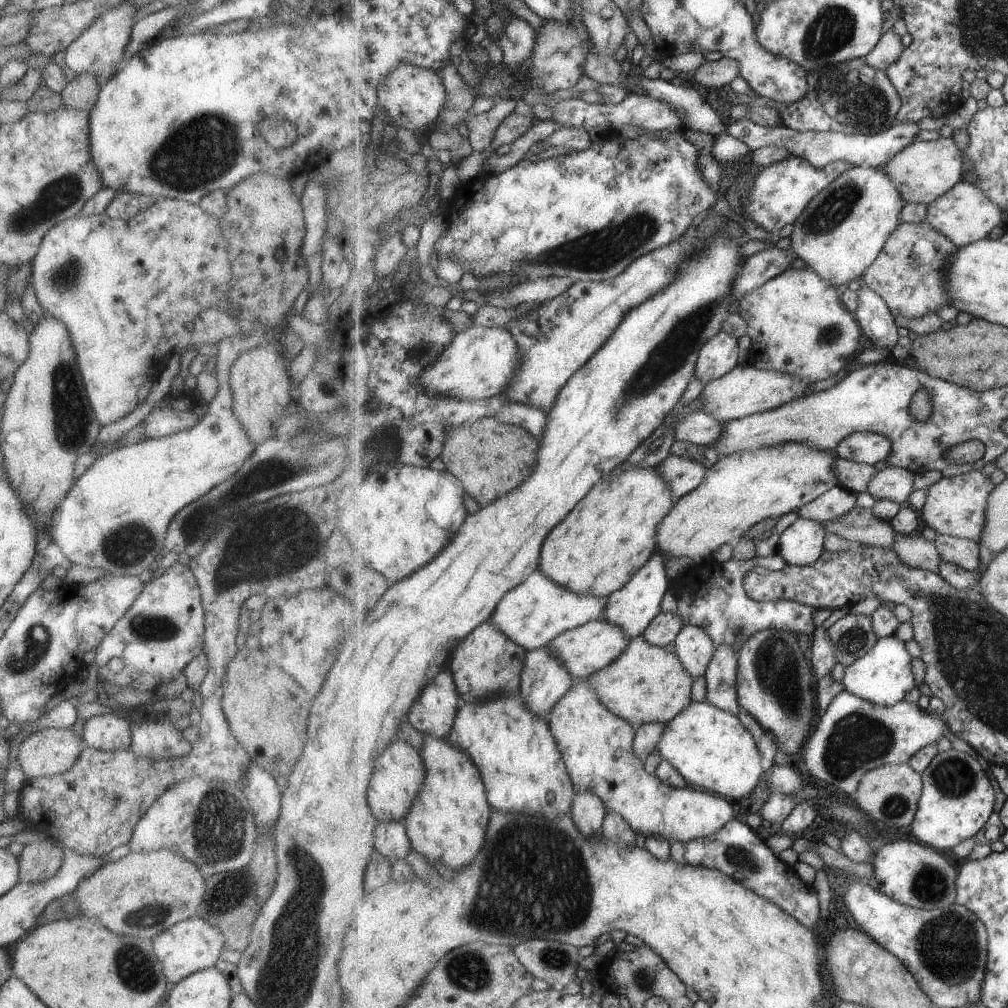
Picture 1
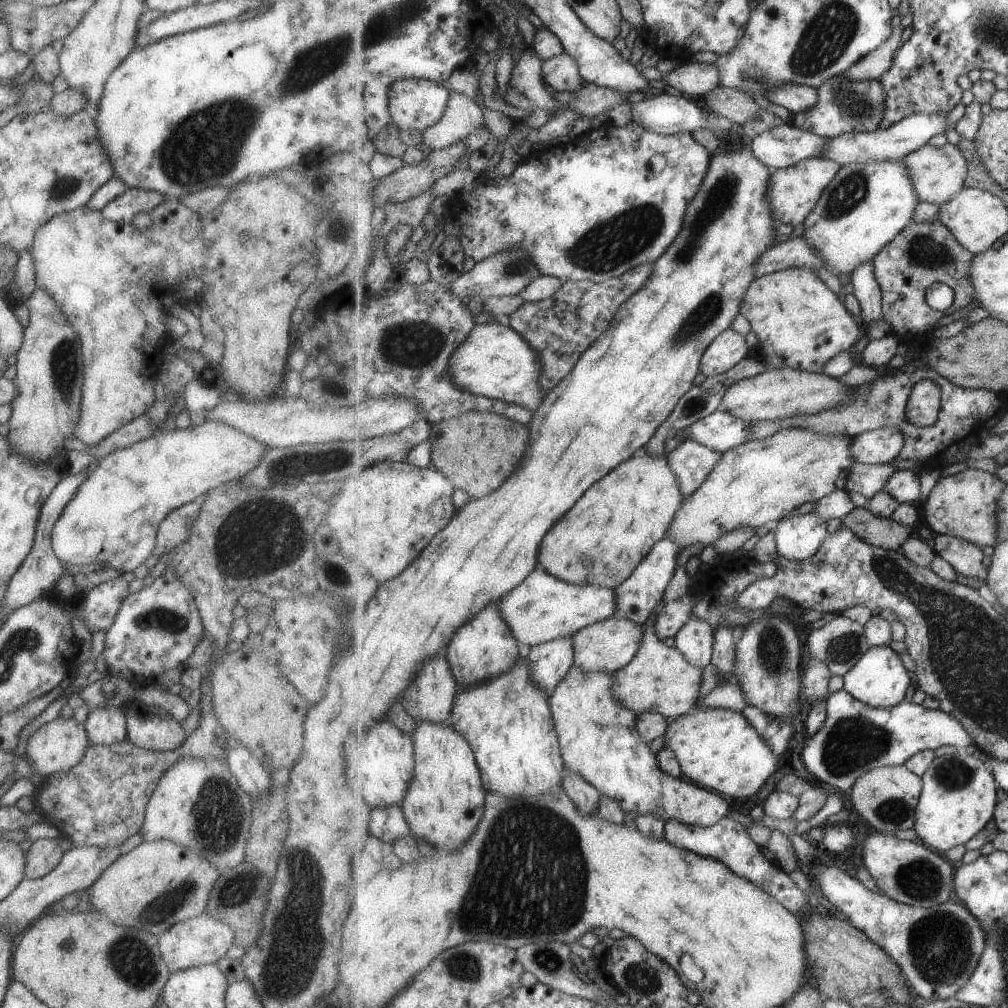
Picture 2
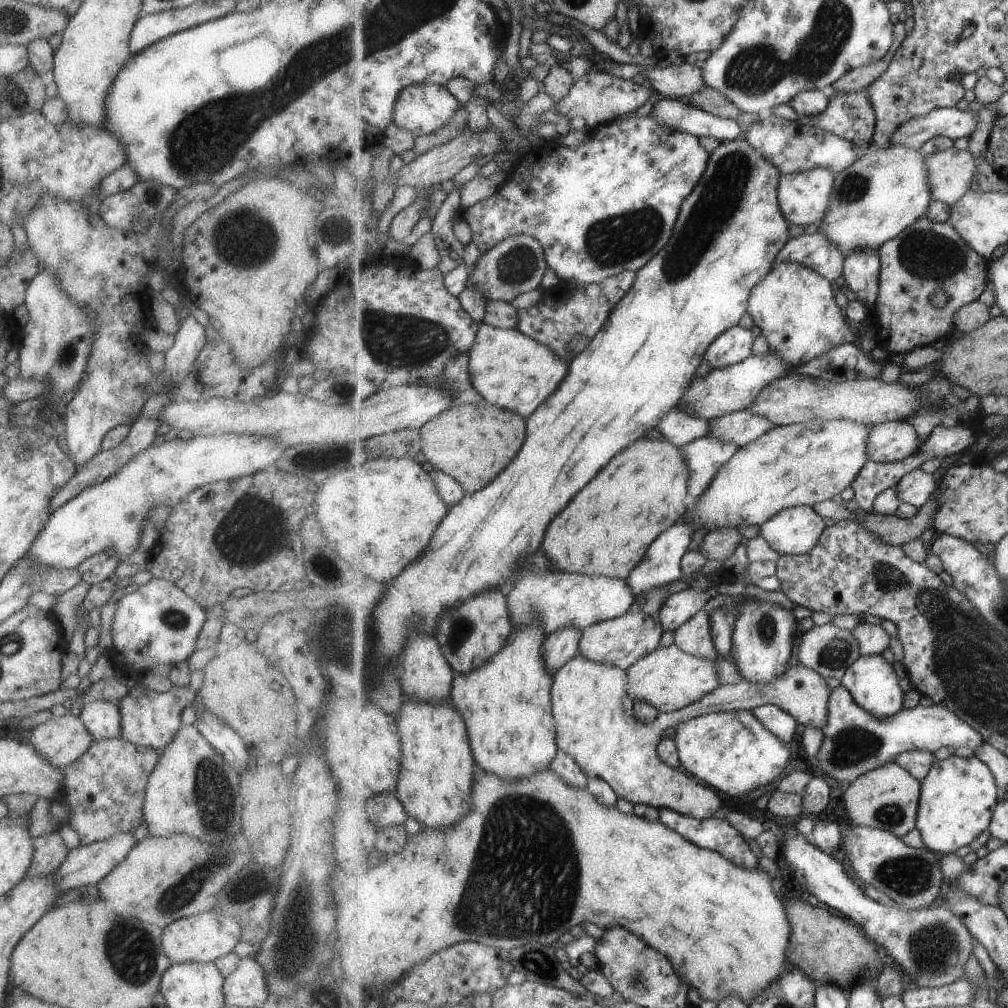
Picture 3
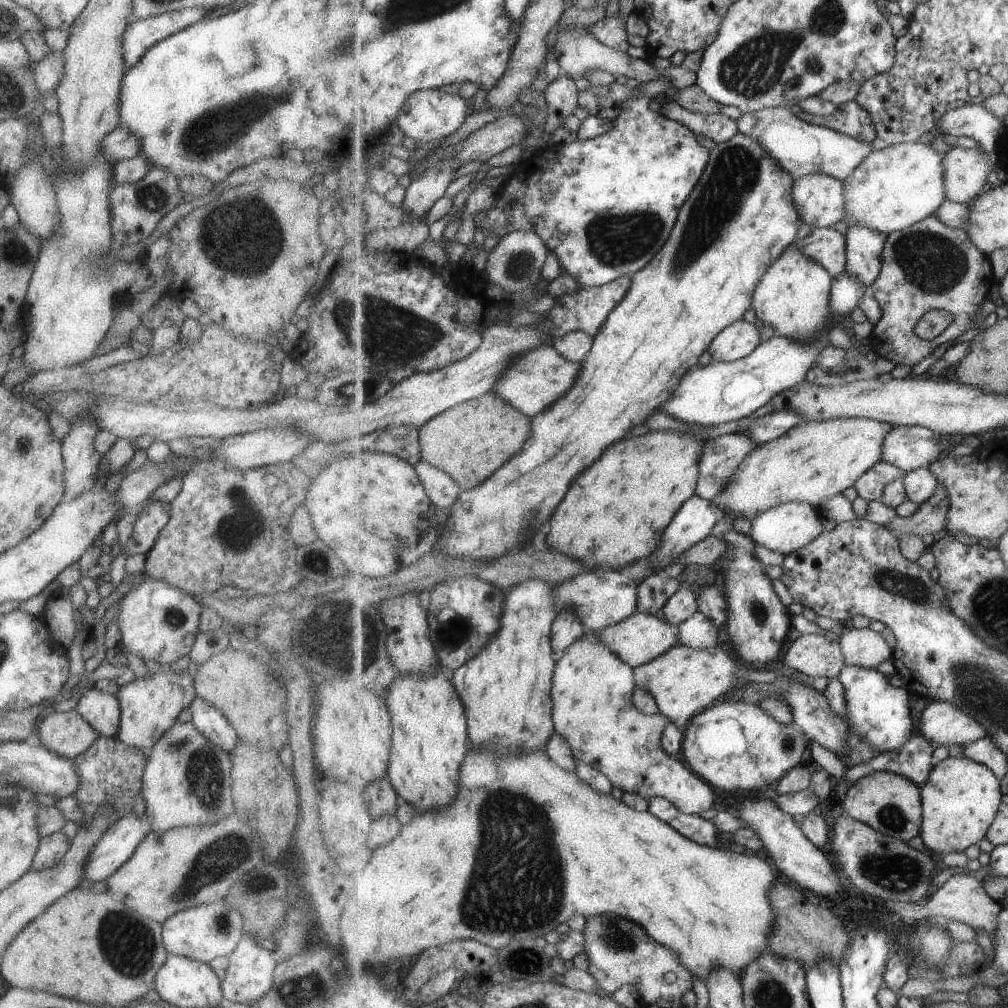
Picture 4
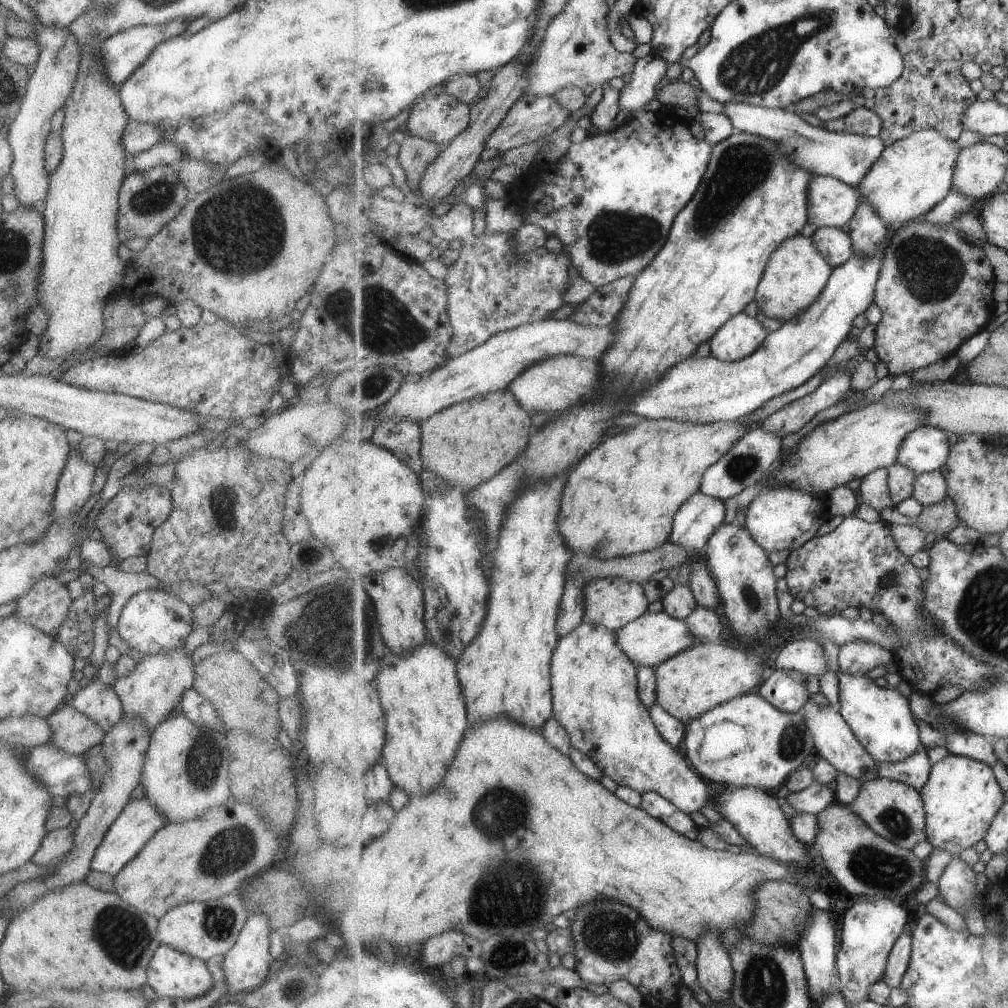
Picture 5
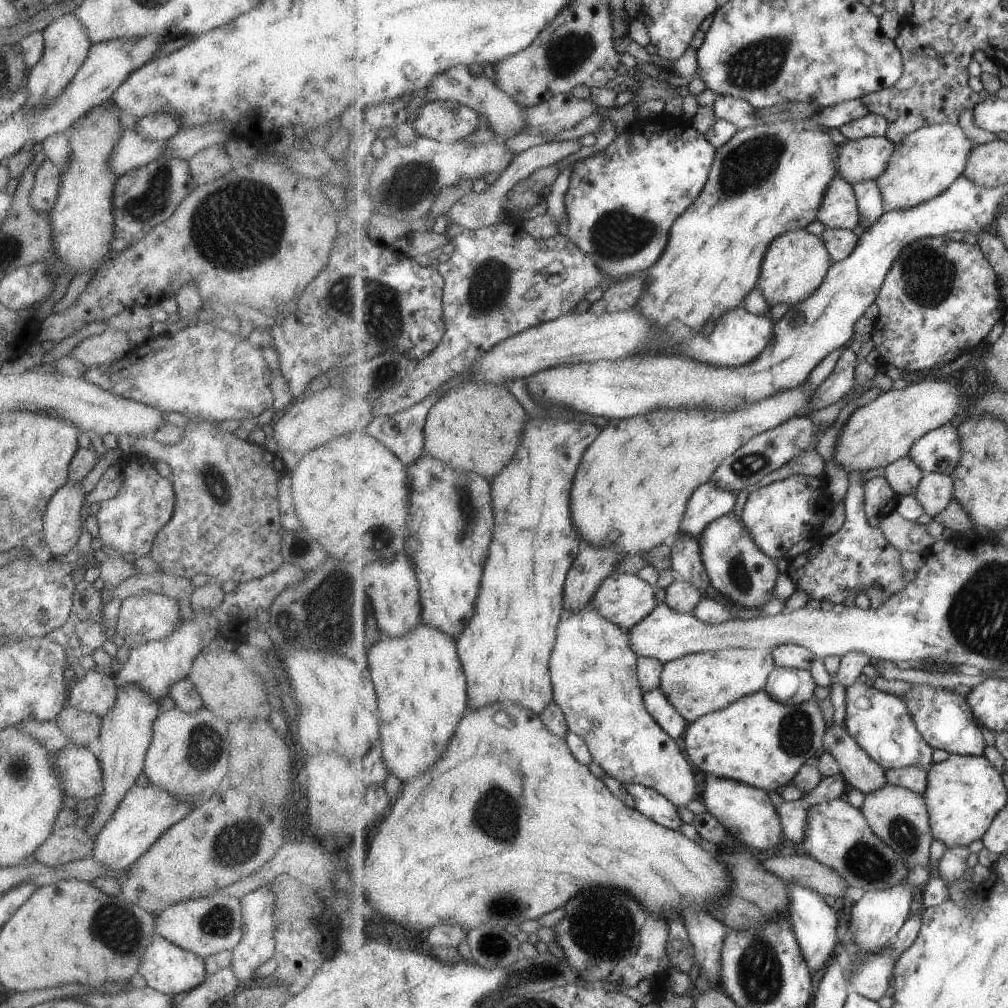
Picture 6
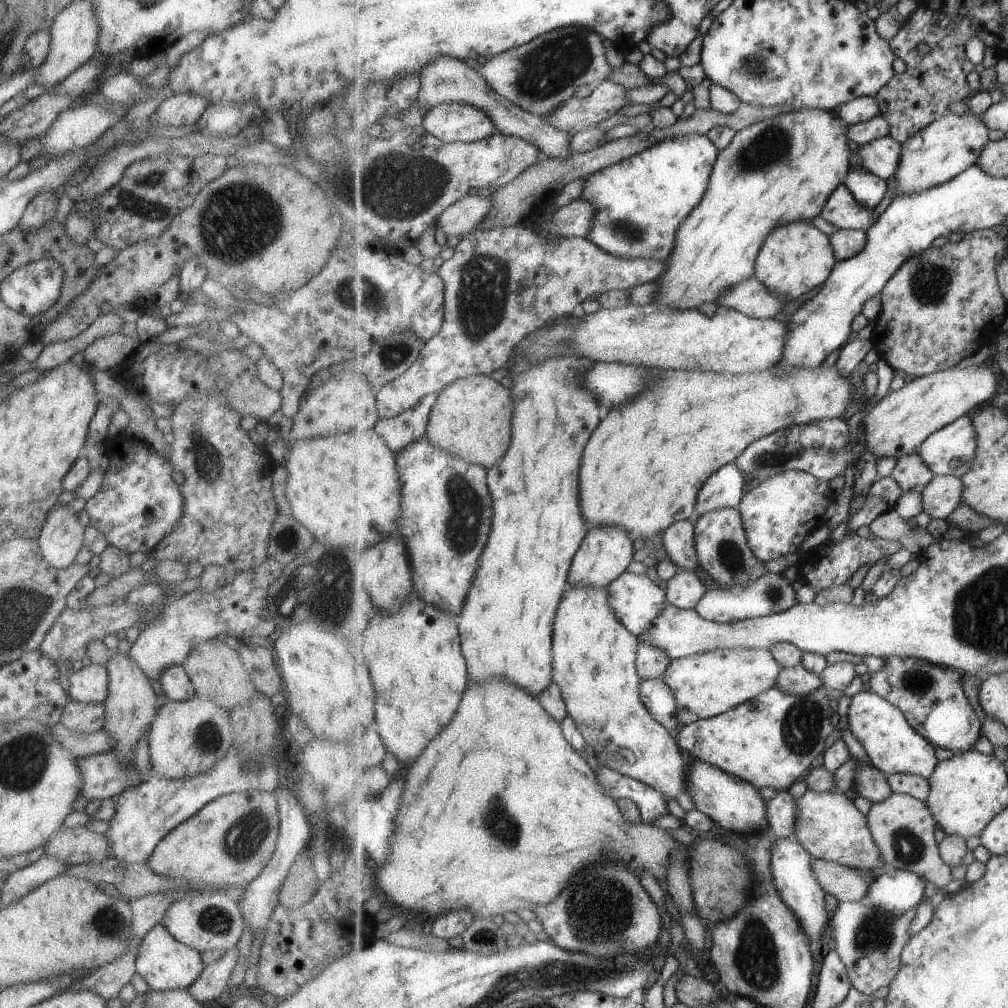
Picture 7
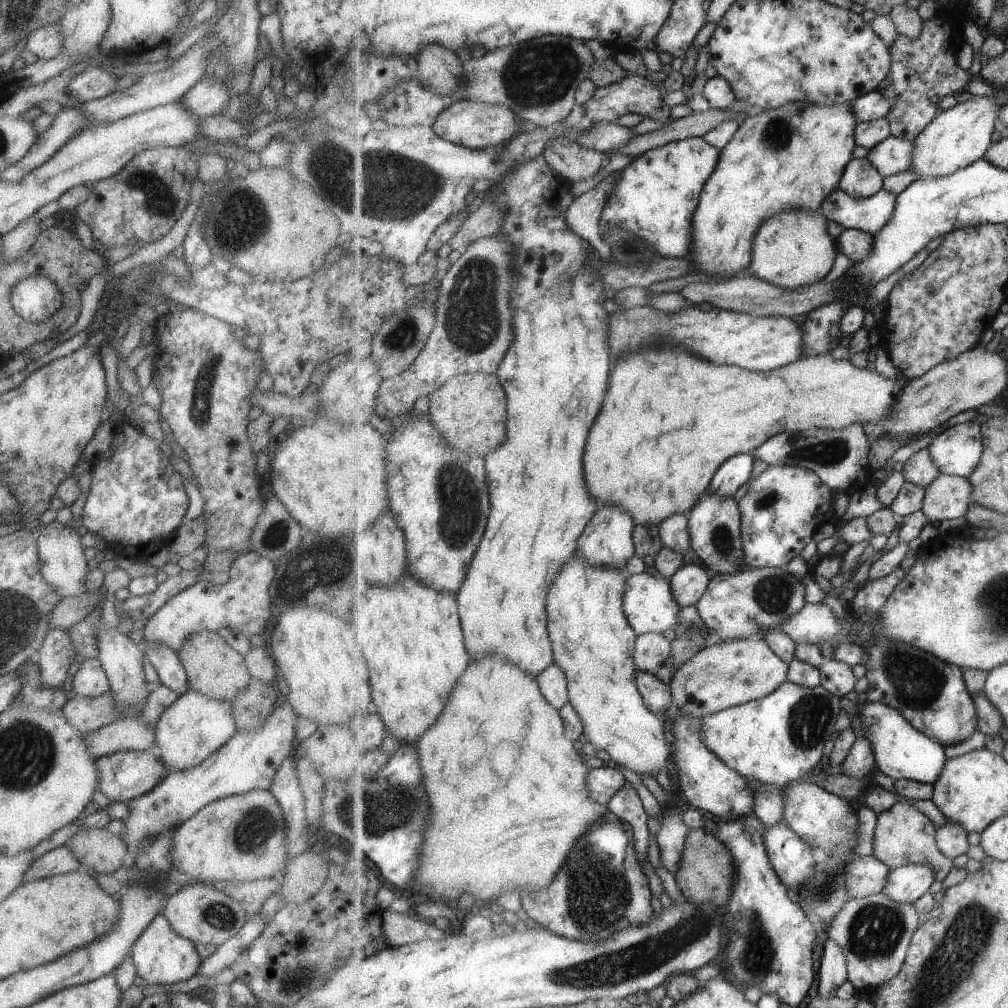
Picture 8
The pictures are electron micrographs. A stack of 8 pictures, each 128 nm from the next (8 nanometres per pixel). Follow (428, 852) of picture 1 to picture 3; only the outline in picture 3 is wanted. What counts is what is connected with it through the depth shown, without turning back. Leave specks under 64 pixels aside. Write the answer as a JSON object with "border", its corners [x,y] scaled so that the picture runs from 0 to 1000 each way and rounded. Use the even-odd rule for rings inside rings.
{"border":[[[402,690],[395,714],[395,721],[398,720],[400,752],[397,757],[396,776],[391,784],[393,790],[400,796],[405,810],[413,812],[422,820],[438,821],[451,817],[467,804],[467,784],[469,784],[467,780],[473,762],[460,709],[448,699],[446,694],[441,698],[428,698],[428,696],[408,694]]]}

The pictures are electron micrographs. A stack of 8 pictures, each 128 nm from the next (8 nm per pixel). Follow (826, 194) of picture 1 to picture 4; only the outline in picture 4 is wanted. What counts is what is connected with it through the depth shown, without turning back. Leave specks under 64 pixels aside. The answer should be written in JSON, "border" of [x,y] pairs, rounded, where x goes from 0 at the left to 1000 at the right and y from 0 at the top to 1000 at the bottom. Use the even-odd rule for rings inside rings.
{"border":[[[917,141],[890,142],[867,149],[850,165],[844,176],[836,179],[840,196],[838,216],[844,221],[842,227],[858,224],[882,234],[929,212],[939,197],[938,159],[938,154]]]}

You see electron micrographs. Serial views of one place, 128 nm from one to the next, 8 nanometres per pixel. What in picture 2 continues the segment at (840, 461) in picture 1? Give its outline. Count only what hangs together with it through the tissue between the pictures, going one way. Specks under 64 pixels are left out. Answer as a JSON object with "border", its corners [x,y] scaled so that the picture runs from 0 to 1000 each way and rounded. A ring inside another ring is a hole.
{"border":[[[893,456],[877,461],[856,460],[847,457],[844,470],[840,474],[839,485],[842,488],[852,488],[863,496],[868,490],[876,487],[876,482],[888,467],[901,461],[896,460]]]}

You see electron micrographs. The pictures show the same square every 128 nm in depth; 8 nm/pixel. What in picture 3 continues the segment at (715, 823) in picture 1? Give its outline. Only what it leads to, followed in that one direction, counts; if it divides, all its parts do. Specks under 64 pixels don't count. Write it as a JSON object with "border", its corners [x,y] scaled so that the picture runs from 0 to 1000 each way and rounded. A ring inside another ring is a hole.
{"border":[[[572,648],[568,655],[564,655],[553,669],[550,669],[548,694],[554,742],[566,748],[582,770],[585,769],[600,774],[612,786],[616,794],[621,794],[629,800],[640,799],[650,801],[652,804],[669,804],[674,808],[695,813],[707,812],[709,806],[716,801],[715,792],[706,781],[699,779],[677,762],[666,761],[656,753],[653,746],[654,736],[656,736],[660,724],[664,724],[664,722],[672,722],[677,717],[682,717],[698,708],[715,705],[746,705],[759,697],[778,702],[799,722],[806,721],[817,724],[822,715],[825,686],[822,685],[816,671],[795,659],[783,663],[781,669],[777,669],[775,673],[765,677],[763,681],[747,679],[747,677],[739,674],[735,674],[730,679],[713,680],[709,685],[705,685],[703,688],[699,688],[695,694],[691,694],[691,696],[688,696],[688,698],[670,706],[656,707],[646,717],[635,715],[631,709],[629,694],[622,686],[623,671],[623,665],[618,665],[618,663],[608,661],[608,659],[588,657],[588,655],[580,653],[578,649]]]}

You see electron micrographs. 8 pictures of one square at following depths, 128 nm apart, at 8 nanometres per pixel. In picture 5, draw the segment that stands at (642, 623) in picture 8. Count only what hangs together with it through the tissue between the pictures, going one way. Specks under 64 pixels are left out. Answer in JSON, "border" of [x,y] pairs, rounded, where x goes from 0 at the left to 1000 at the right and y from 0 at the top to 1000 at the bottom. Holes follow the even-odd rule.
{"border":[[[598,572],[580,579],[580,611],[578,617],[590,621],[600,621],[604,625],[613,626],[631,613],[638,611],[646,596],[640,589],[640,579],[623,576],[616,572]]]}

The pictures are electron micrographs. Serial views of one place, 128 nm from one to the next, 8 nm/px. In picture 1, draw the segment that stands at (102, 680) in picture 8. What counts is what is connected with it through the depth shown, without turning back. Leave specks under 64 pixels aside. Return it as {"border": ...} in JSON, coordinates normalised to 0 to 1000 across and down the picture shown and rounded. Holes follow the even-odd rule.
{"border":[[[110,707],[85,710],[80,735],[94,744],[108,745],[130,742],[129,718]]]}

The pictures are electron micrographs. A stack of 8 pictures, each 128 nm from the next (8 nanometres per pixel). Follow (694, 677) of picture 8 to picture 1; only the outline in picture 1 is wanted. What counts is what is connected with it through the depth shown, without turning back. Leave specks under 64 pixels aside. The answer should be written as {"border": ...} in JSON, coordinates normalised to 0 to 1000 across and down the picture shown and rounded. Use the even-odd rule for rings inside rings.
{"border":[[[639,629],[626,635],[624,643],[612,655],[587,669],[582,675],[590,681],[596,696],[608,708],[624,714],[632,723],[651,716],[662,718],[688,697],[688,670],[670,646],[664,647],[660,642],[648,641],[646,637],[642,637]]]}

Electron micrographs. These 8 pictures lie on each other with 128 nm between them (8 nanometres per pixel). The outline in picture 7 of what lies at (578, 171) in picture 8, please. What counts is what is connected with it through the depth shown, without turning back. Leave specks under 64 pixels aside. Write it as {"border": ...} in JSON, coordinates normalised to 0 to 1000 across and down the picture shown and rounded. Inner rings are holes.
{"border":[[[448,56],[434,58],[426,65],[422,65],[422,69],[417,74],[419,79],[415,85],[417,90],[413,102],[418,107],[428,107],[439,102],[457,102],[472,105],[475,109],[480,109],[481,113],[485,114],[487,121],[489,121],[491,132],[510,135],[511,137],[528,141],[543,155],[548,155],[549,158],[563,159],[563,157],[566,157],[568,153],[566,151],[567,136],[563,131],[549,127],[543,121],[543,118],[523,111],[517,105],[509,103],[507,99],[499,97],[483,83],[483,79],[479,77],[479,73],[476,70],[469,69],[469,67],[463,65],[461,61]]]}

